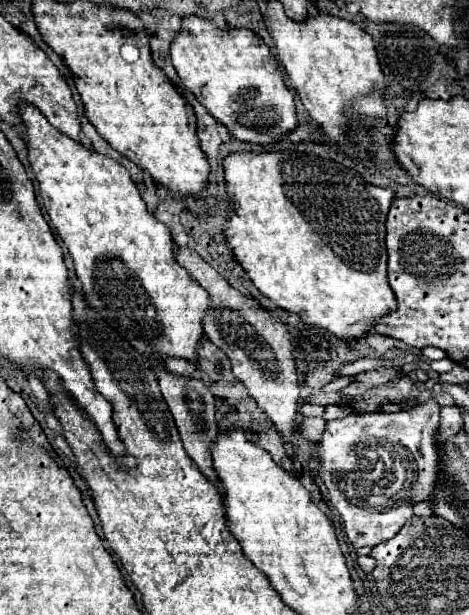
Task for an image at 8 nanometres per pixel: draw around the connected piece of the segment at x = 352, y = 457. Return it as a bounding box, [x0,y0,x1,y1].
[318,384,442,548]

